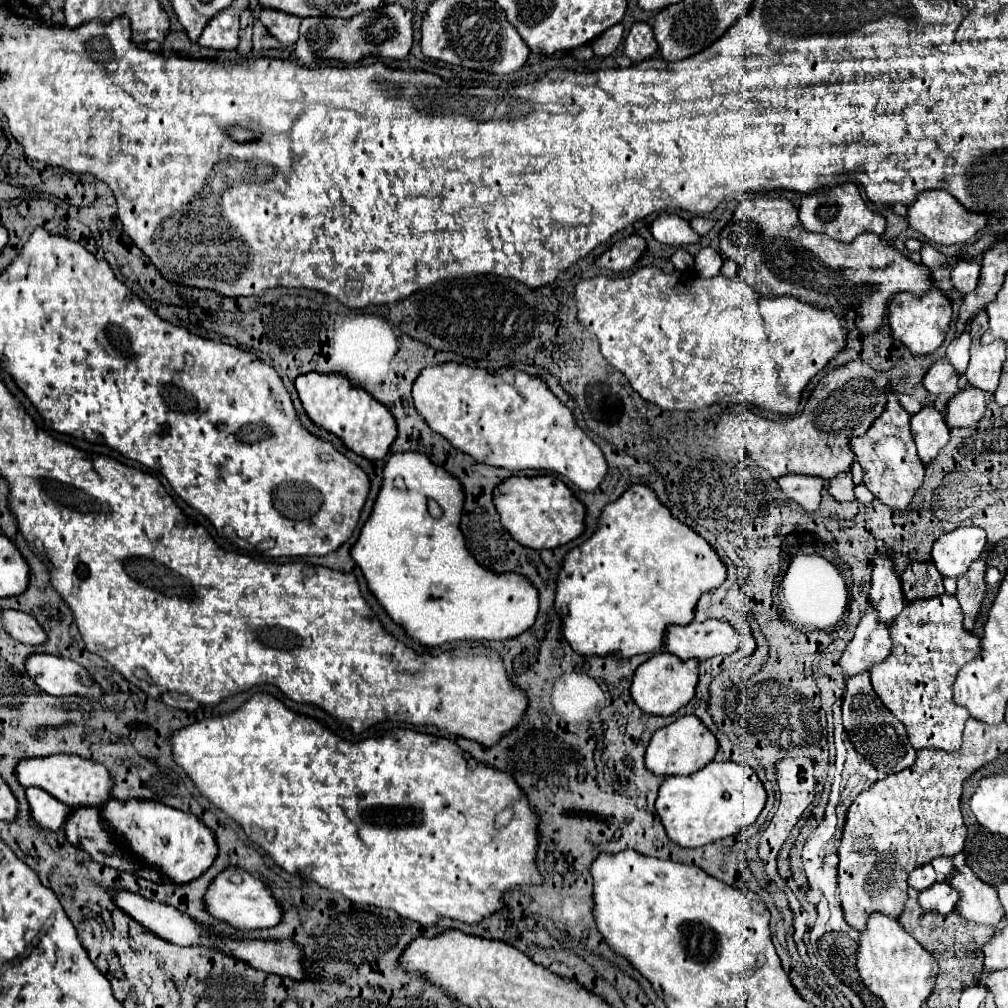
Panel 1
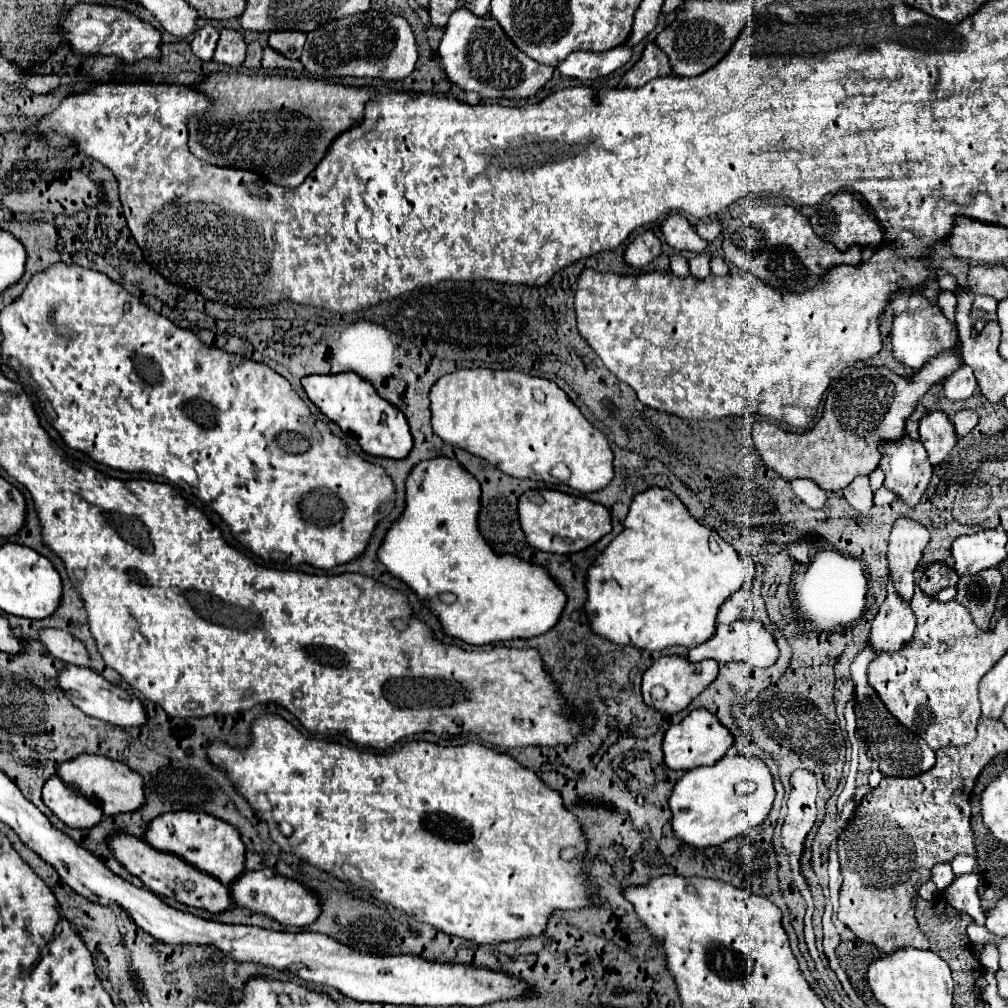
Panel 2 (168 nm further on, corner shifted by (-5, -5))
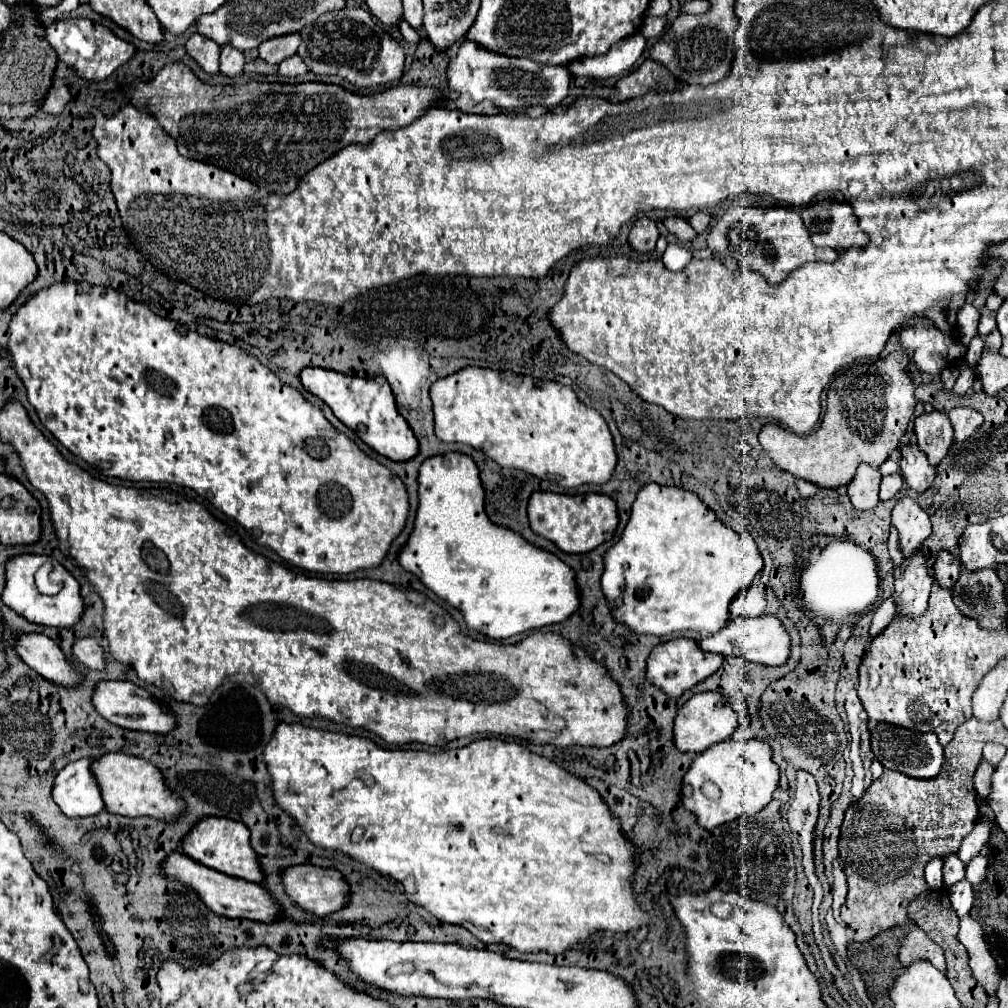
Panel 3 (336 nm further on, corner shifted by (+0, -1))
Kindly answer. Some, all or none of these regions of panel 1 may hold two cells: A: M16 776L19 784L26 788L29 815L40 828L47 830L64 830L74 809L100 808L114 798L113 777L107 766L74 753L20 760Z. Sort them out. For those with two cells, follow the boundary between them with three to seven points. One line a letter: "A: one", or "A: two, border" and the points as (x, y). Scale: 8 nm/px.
A: two, border (26, 788), (33, 785), (45, 789), (73, 809)

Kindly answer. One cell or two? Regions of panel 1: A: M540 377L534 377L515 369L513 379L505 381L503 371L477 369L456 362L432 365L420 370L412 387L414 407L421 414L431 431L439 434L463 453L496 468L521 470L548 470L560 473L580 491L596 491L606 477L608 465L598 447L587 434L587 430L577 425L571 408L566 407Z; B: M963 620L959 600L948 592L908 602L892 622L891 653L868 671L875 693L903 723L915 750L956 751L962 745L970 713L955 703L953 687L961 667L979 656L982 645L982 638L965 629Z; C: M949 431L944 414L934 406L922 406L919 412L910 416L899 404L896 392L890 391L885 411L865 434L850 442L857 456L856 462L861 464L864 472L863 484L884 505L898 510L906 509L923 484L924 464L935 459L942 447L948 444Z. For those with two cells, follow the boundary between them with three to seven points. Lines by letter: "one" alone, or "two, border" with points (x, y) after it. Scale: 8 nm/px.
A: one
B: one
C: two, border (910, 416), (910, 432), (918, 456), (924, 463)

